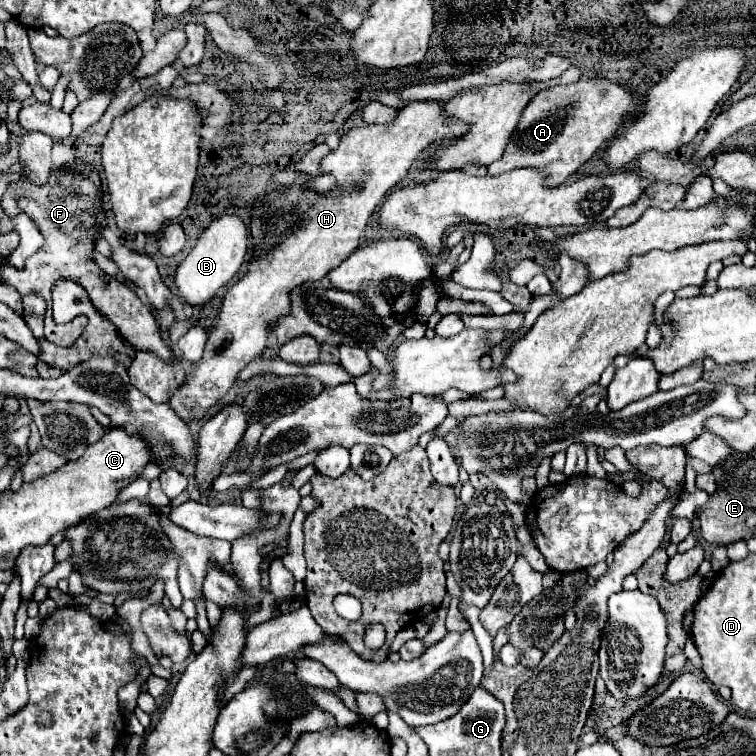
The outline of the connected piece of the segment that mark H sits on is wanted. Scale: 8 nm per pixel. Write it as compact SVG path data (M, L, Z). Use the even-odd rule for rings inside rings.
M412 101L400 109L396 119L388 125L366 125L348 131L340 147L322 159L322 173L332 173L338 181L338 189L330 191L326 197L298 185L280 187L266 197L274 211L292 211L300 215L300 221L296 231L286 235L274 249L254 257L248 265L248 273L224 295L222 309L208 333L210 337L202 359L192 365L186 381L168 395L168 405L180 419L186 423L200 421L206 411L228 393L240 369L266 347L270 335L266 331L268 325L280 315L290 313L288 293L300 283L320 281L358 247L360 233L384 195L406 177L406 171L428 145L446 137L466 135L464 131L470 129L470 123L450 119L442 111L442 105L442 101ZM356 181L362 183L362 191L354 191Z

